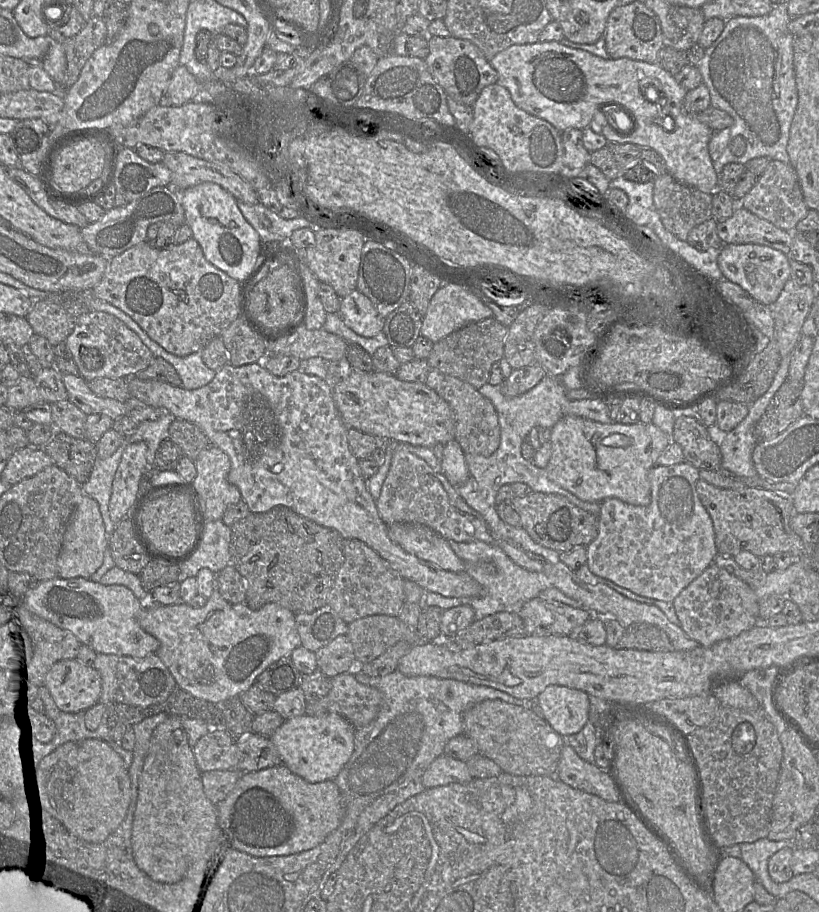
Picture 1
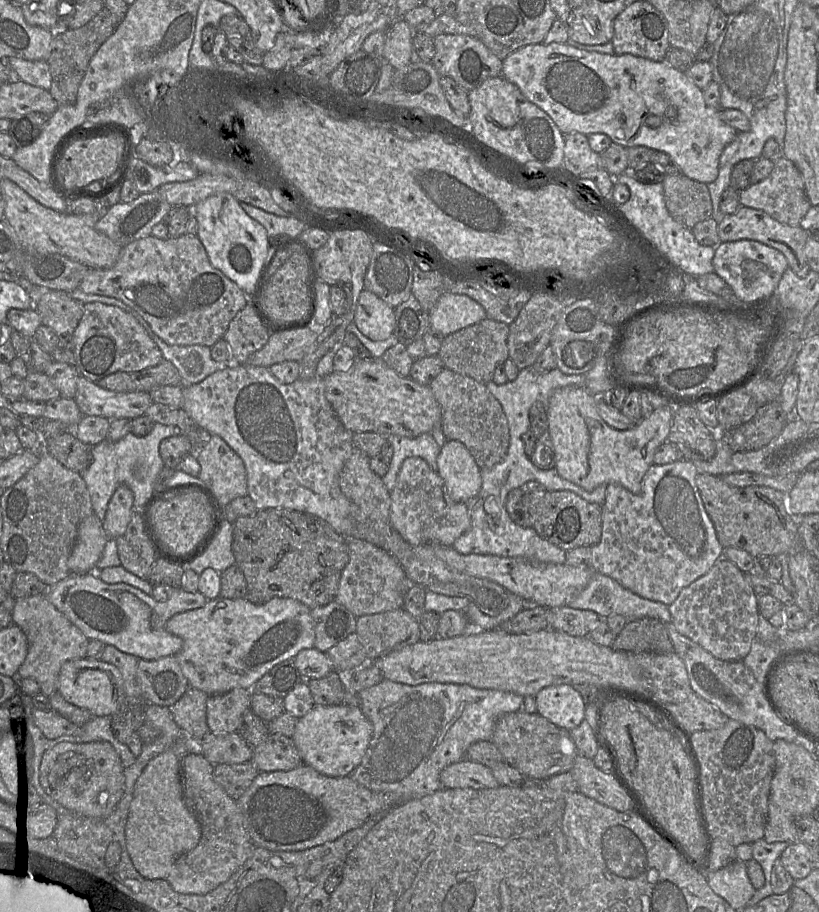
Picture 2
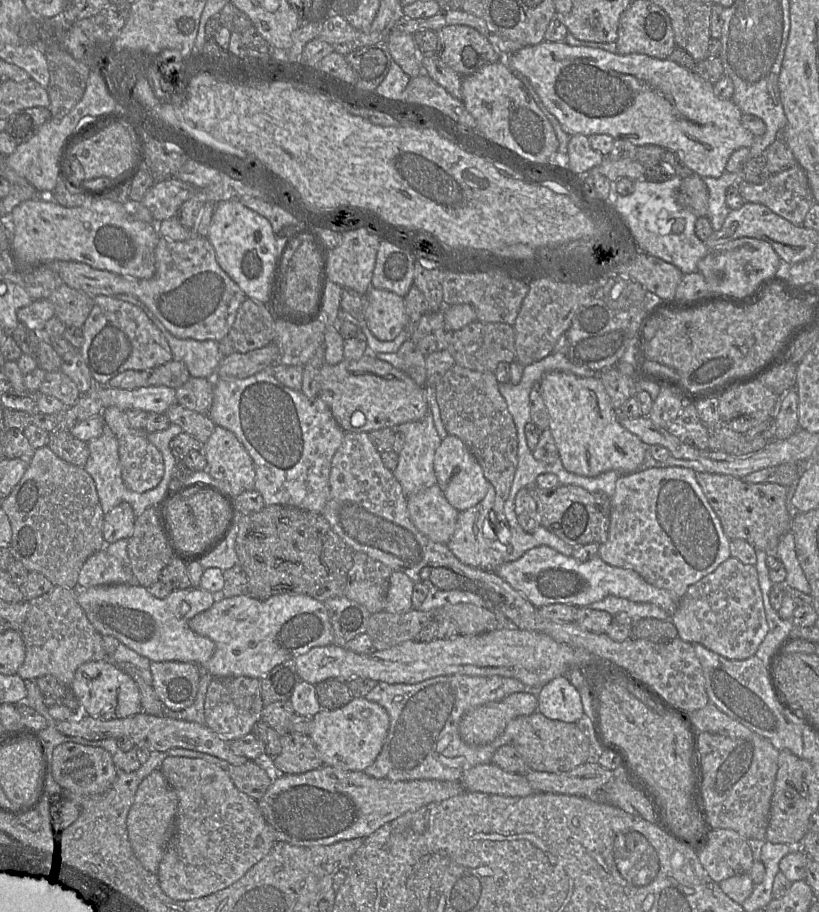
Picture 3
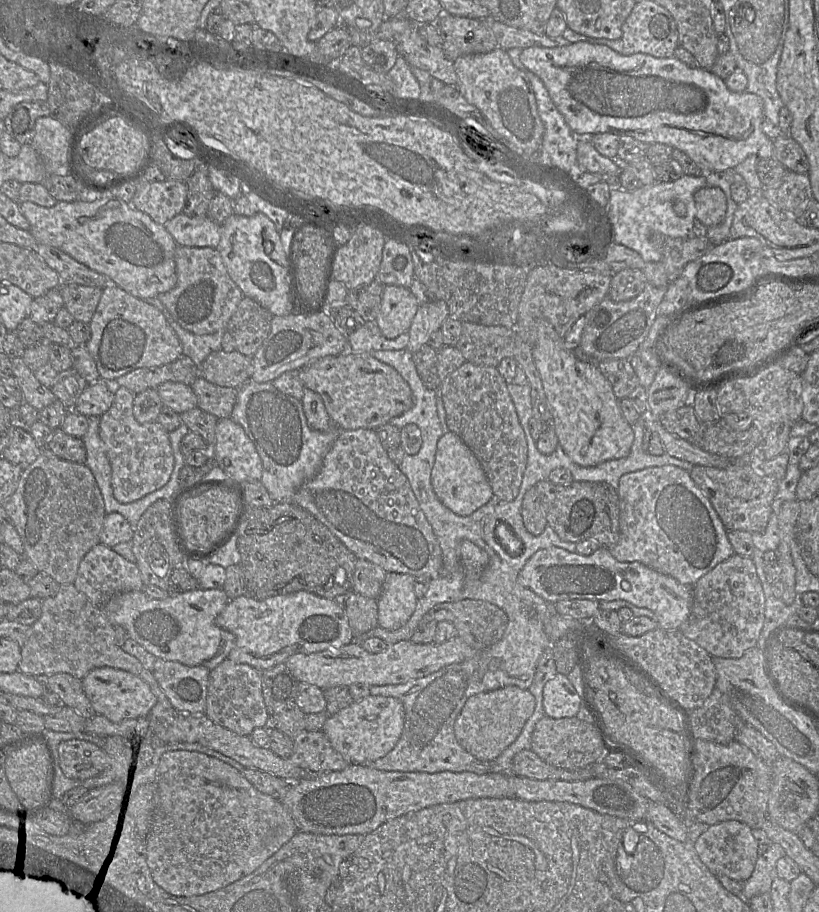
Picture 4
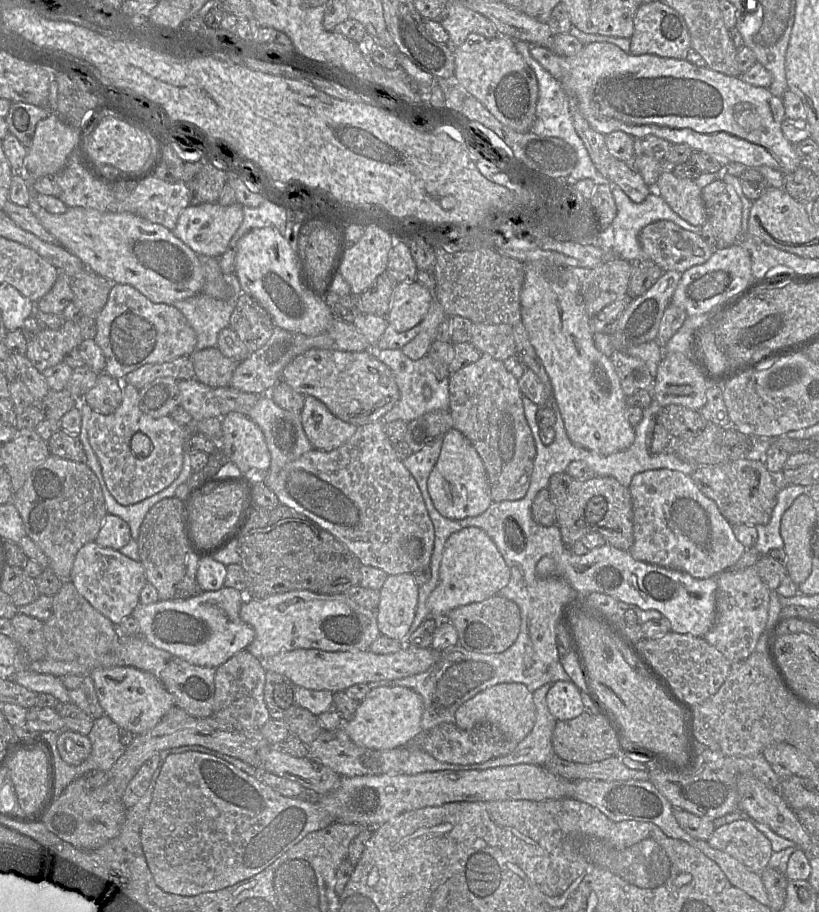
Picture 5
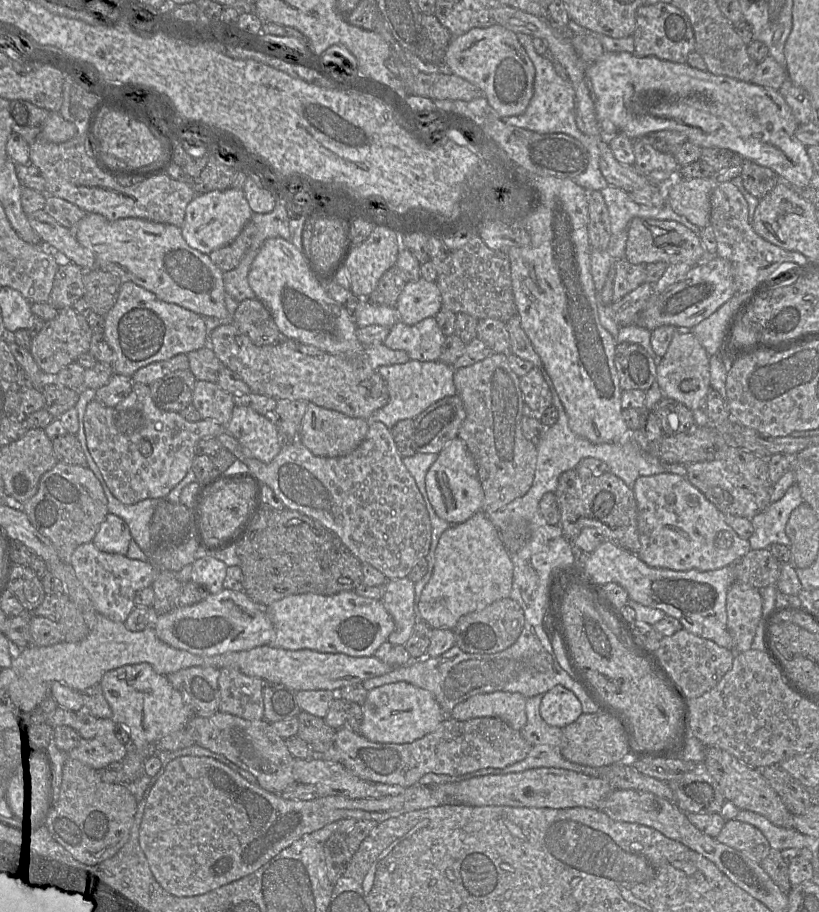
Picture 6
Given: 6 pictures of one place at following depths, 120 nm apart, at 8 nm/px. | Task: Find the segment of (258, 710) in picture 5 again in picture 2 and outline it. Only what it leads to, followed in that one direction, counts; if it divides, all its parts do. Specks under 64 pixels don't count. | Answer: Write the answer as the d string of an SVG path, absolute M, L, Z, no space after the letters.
M244 688L209 695L206 701L209 731L218 734L238 732L243 714L250 710L251 695L252 690Z

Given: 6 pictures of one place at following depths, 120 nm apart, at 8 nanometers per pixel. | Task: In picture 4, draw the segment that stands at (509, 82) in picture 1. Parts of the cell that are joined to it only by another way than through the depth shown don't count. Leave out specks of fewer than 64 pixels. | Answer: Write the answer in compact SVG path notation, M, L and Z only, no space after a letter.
M577 42L553 48L541 46L527 47L521 50L520 61L529 71L541 79L554 105L578 137L591 137L598 133L614 133L619 136L630 136L650 145L655 143L666 144L687 154L704 172L733 170L750 155L757 155L759 159L773 157L773 140L768 138L761 128L761 124L765 119L762 99L756 94L747 91L732 92L727 88L724 80L711 71L700 67L691 68L674 56L657 58L644 53L635 53L626 56L612 50L606 45Z

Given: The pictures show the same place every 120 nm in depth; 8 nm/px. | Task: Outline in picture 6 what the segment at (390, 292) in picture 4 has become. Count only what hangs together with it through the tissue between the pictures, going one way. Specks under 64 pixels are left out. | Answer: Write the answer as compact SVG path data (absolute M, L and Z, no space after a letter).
M421 277L416 281L408 281L399 295L395 307L401 322L407 325L414 325L425 318L435 317L442 309L440 290L436 282L427 281Z

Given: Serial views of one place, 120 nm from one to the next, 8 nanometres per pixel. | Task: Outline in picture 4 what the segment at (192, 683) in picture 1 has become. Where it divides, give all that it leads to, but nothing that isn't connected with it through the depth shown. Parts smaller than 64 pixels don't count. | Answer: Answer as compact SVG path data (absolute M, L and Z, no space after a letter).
M306 591L278 595L264 600L254 599L247 594L229 600L225 609L216 617L215 623L235 636L235 645L228 659L237 664L247 664L265 671L285 662L297 653L315 653L339 648L355 641L345 611L334 599L326 599Z

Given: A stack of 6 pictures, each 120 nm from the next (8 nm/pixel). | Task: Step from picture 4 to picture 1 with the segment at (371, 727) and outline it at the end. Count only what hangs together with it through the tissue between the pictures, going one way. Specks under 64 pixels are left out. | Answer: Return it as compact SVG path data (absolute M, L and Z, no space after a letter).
M338 714L323 716L295 716L284 723L270 736L282 764L291 772L310 783L334 780L354 751L355 728Z

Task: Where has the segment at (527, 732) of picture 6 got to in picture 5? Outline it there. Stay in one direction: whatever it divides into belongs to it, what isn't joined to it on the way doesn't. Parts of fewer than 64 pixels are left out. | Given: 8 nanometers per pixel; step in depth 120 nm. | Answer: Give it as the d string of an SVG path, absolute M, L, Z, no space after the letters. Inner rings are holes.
M552 683L544 684L532 692L535 723L531 732L517 744L510 754L489 760L488 768L483 770L518 764L545 766L556 756L552 746L552 735L557 721L550 714L546 704L546 694L551 685ZM498 764L505 765L494 766Z

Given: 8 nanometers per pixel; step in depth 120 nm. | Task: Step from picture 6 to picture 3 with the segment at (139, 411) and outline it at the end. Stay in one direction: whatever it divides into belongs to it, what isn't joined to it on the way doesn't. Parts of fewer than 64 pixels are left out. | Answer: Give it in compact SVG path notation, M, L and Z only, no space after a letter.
M116 406L104 408L101 416L117 438L121 475L125 486L137 493L144 493L155 488L164 476L165 466L161 452L147 439L148 433L132 428L126 411Z

